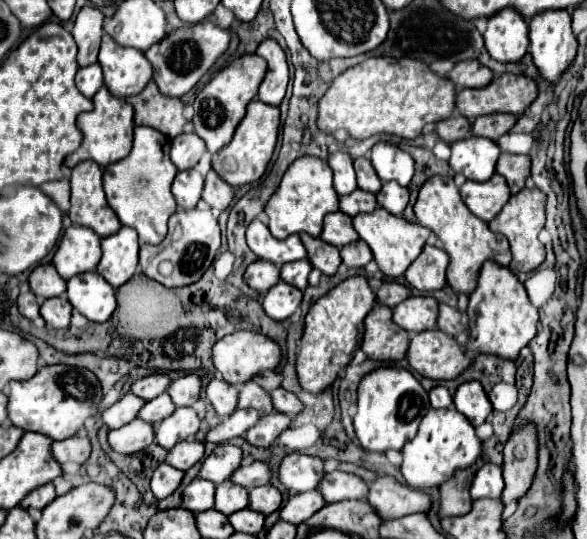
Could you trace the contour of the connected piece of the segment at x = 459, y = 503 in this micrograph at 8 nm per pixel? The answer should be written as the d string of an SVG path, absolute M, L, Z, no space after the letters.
M470 466L468 470L460 470L460 474L452 478L452 482L440 486L440 510L438 510L440 518L468 514L472 504L468 488L472 484L474 474L476 474L476 466Z

